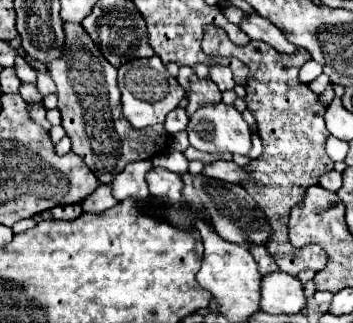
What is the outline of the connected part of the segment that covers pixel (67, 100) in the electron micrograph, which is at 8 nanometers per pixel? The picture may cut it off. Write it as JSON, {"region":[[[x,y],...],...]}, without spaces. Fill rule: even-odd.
{"region":[[[63,23],[65,27],[65,51],[61,59],[49,63],[49,73],[57,85],[57,109],[61,113],[61,125],[73,143],[77,153],[89,169],[97,175],[99,183],[111,183],[111,179],[131,161],[151,159],[167,149],[167,133],[163,125],[151,125],[145,129],[133,129],[121,113],[121,91],[117,87],[117,69],[101,55],[99,47],[91,41],[81,23]]]}

